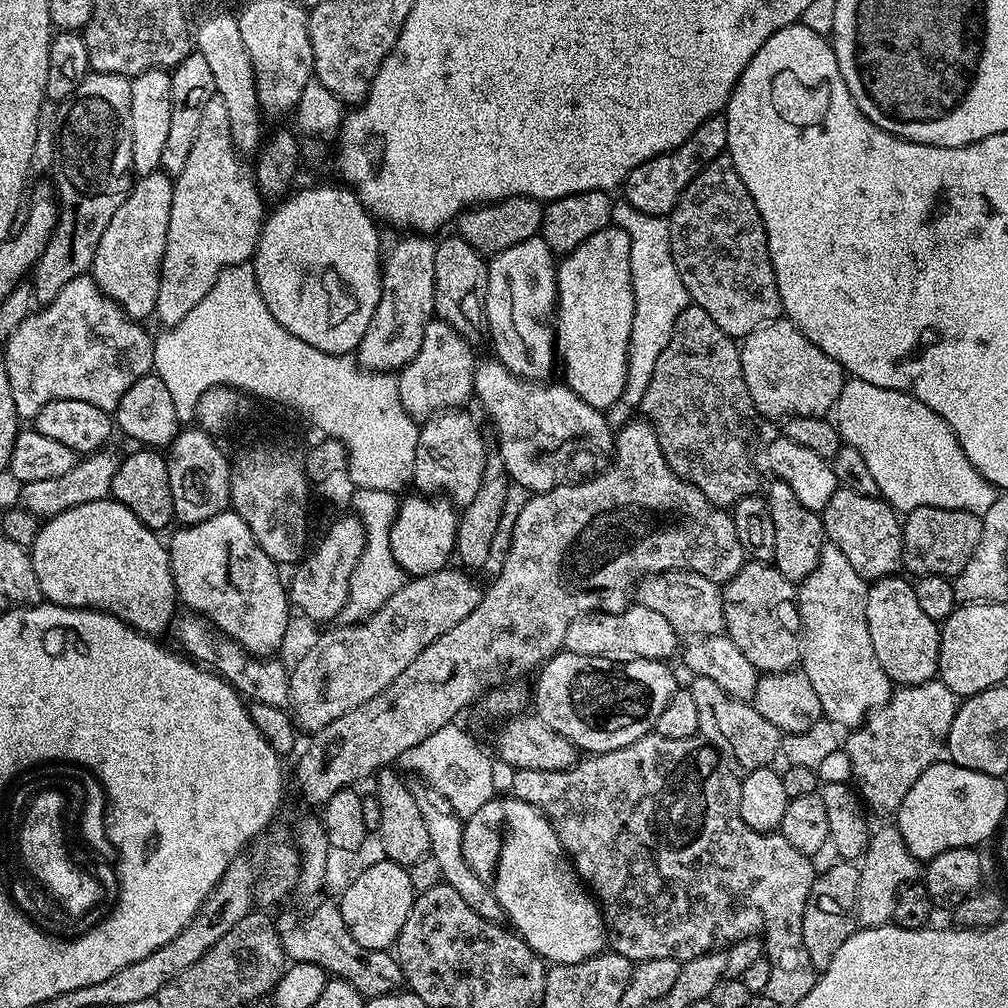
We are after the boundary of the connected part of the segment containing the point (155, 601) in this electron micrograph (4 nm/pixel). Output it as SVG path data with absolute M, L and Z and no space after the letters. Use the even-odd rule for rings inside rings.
M111 498L86 502L57 516L47 517L41 523L40 533L34 538L30 549L34 574L38 574L38 586L42 586L44 600L63 608L90 608L108 612L145 634L167 633L178 612L178 597L168 549L165 541L160 541L156 536L159 535L138 522L138 518L134 518L126 506Z

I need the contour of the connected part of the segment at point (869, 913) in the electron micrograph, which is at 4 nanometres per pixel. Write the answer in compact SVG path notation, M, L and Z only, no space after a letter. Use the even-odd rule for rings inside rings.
M889 824L871 833L859 869L857 923L878 928L891 921L896 897L904 885L915 881L912 879L919 875L920 862L910 854L899 828Z

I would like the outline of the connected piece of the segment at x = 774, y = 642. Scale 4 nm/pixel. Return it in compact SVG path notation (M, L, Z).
M745 562L723 585L724 627L757 673L791 672L802 660L798 588L772 562Z

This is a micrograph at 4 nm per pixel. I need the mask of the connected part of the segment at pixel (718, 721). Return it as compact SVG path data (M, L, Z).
M692 676L690 691L694 694L694 702L698 706L699 735L716 749L725 761L731 762L737 769L744 768L745 773L753 772L755 768L767 768L772 759L780 752L782 733L778 731L751 703L735 700L728 696L718 686L718 682L710 682L710 678Z

